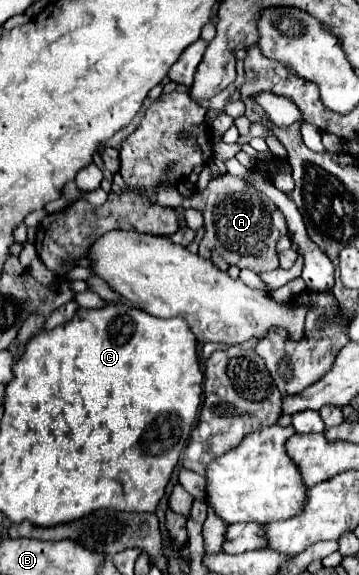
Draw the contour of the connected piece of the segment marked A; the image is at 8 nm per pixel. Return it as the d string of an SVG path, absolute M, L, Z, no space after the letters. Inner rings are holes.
M224 174L216 180L210 180L204 194L196 194L190 200L180 198L180 202L182 206L192 206L204 214L206 234L198 250L202 258L210 260L212 252L216 252L228 264L236 264L238 268L250 268L254 272L278 268L276 244L280 236L286 234L286 220L278 206L274 206L250 184L242 182L236 176Z

